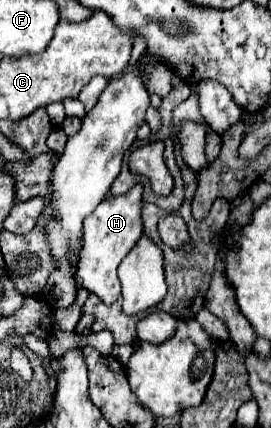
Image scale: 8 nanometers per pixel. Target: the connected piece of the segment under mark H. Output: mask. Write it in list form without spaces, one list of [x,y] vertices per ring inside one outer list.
[[[136,183],[126,195],[106,197],[94,209],[94,213],[84,219],[84,247],[78,263],[78,279],[88,293],[98,295],[106,305],[114,303],[120,297],[120,281],[116,273],[118,265],[144,233],[140,217],[142,207],[142,185]]]

